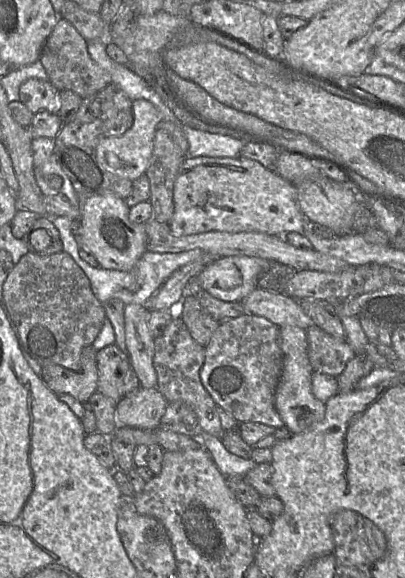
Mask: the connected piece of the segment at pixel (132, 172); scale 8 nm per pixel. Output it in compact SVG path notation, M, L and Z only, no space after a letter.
M144 98L132 101L132 114L132 124L125 133L120 136L105 137L99 141L96 147L96 158L107 171L119 177L135 181L146 174L154 148L157 124L164 119L156 106Z

